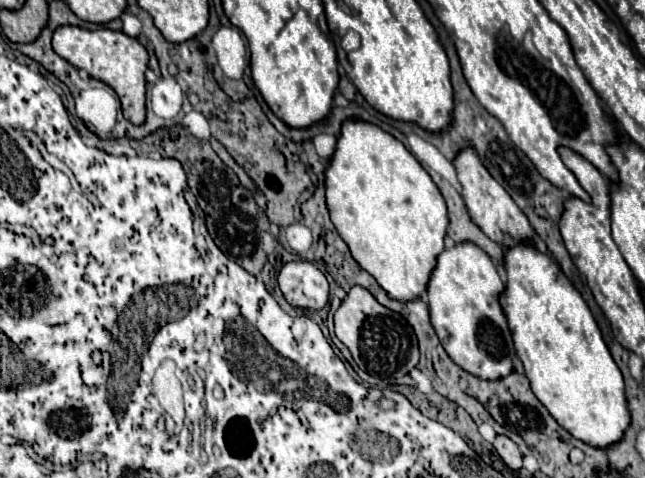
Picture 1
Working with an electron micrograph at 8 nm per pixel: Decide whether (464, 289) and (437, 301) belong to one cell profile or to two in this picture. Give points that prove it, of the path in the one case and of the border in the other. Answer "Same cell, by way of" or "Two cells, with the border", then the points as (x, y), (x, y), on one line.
Same cell, by way of (450, 293)

